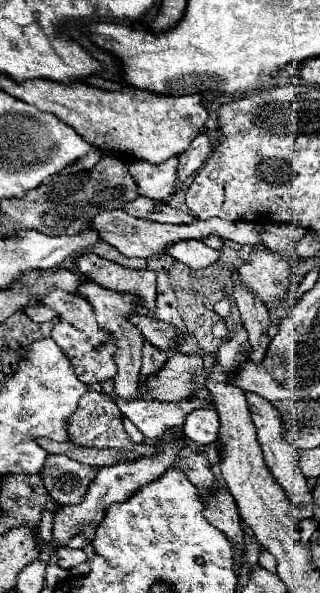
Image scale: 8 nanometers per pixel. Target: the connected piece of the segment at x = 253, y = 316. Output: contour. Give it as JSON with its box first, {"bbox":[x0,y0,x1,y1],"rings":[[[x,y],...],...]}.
{"bbox":[234,275,270,363],"rings":[[[234,275],[236,281],[236,289],[234,289],[234,297],[236,297],[236,305],[240,309],[244,327],[248,331],[248,341],[250,341],[250,361],[252,363],[262,363],[262,359],[266,357],[266,349],[270,343],[268,337],[268,327],[270,327],[270,313],[264,307],[262,301],[258,301],[254,295],[250,295],[250,291],[246,291],[242,287],[242,281],[238,275]]]}

